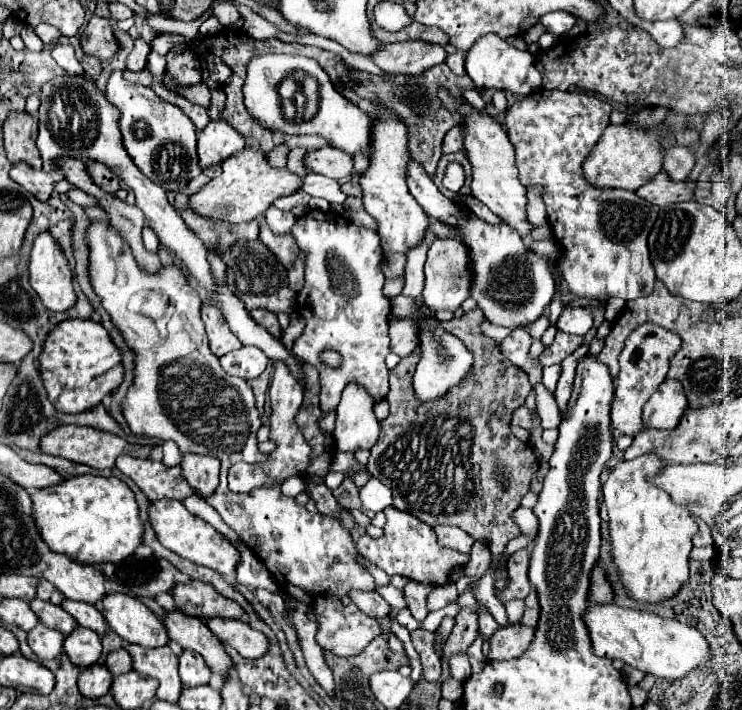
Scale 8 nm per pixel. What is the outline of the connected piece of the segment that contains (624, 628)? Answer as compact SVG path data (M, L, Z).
M590 604L582 618L588 628L592 650L596 656L610 660L618 658L624 664L638 668L646 674L676 680L686 676L694 666L710 664L706 638L696 628L678 620L660 618L650 612L630 610L616 604Z

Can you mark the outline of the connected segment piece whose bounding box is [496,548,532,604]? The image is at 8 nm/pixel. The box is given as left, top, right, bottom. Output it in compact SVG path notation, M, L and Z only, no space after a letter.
M518 550L516 554L512 554L508 558L506 564L506 572L508 572L508 584L506 588L500 592L496 592L496 598L506 604L510 600L522 600L528 596L528 592L532 590L530 580L528 580L528 562L530 562L530 550Z

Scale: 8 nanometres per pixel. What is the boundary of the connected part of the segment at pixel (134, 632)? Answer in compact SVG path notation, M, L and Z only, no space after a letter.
M116 592L100 600L100 612L108 626L126 642L144 648L158 648L168 644L168 634L160 618L138 598Z

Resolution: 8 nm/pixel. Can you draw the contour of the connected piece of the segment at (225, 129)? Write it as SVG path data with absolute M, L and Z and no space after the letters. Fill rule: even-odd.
M224 118L212 120L200 134L198 134L198 158L200 166L210 166L226 160L230 154L242 150L246 146L244 136L226 124Z

